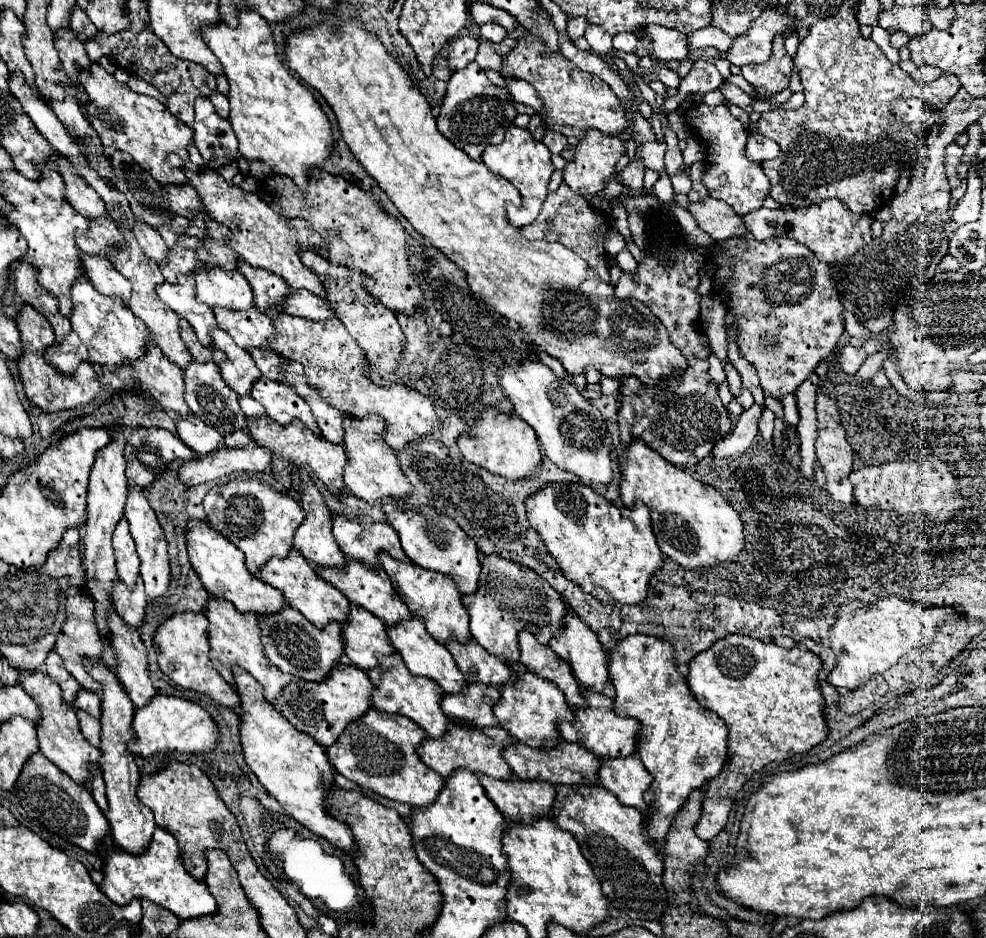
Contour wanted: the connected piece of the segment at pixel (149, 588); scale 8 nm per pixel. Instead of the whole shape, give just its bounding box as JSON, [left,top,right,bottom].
[124,487,170,599]

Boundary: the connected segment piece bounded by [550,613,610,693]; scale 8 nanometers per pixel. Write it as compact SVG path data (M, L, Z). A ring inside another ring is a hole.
M570 613L570 615L568 615L566 625L564 625L564 633L562 633L560 637L554 637L554 639L550 641L550 647L552 647L552 651L554 651L562 661L566 661L566 663L572 667L576 679L580 681L580 685L582 685L584 689L592 689L592 691L596 691L596 693L602 693L602 691L610 685L610 681L608 681L608 669L606 669L608 661L606 661L604 647L602 647L602 643L598 641L596 633L594 633L584 621L580 621L580 617L576 617L576 613Z

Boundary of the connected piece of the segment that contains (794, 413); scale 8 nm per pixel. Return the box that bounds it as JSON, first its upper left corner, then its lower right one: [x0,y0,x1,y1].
[782,394,799,426]

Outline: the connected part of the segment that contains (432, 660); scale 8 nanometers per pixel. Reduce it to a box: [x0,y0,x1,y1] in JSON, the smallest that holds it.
[388,617,466,693]

